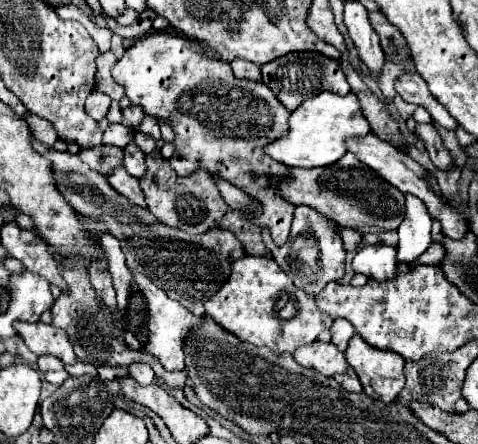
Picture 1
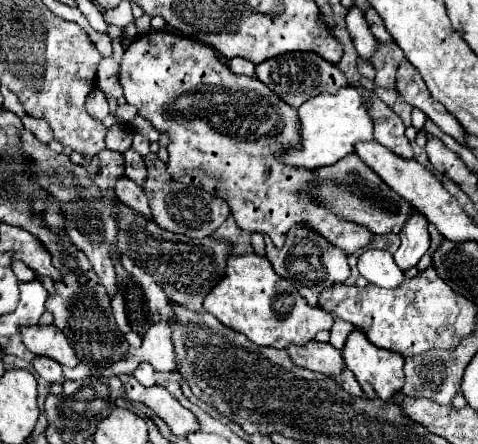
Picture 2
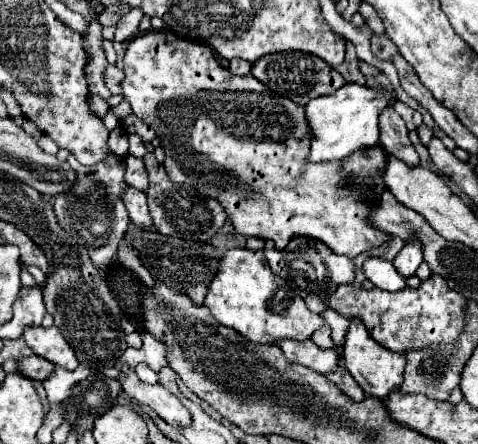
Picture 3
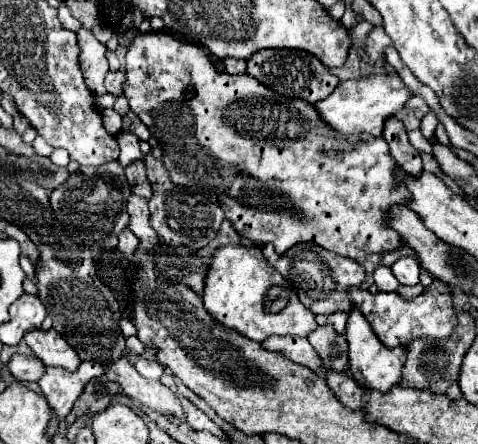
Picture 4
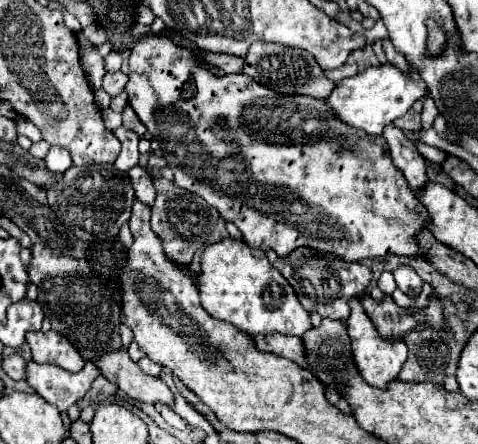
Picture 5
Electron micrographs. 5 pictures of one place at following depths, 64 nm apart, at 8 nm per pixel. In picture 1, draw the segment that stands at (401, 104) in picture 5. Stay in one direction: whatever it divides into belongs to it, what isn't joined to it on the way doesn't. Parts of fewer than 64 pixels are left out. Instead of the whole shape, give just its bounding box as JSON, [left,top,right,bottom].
[266,92,370,168]

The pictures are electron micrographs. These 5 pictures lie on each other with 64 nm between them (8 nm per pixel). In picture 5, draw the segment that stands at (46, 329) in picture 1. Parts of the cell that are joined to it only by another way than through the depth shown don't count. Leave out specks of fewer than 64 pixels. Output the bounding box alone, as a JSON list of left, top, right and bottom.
[26,332,84,372]

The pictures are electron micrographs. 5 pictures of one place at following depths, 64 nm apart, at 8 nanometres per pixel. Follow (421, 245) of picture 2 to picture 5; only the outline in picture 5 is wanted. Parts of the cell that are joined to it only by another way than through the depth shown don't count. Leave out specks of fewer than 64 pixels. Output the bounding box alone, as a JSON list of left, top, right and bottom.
[394,266,422,296]

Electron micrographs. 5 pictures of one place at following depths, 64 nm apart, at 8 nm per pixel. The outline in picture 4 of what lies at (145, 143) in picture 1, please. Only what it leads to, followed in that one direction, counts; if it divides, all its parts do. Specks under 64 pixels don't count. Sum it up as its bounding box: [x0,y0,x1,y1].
[116,132,142,168]

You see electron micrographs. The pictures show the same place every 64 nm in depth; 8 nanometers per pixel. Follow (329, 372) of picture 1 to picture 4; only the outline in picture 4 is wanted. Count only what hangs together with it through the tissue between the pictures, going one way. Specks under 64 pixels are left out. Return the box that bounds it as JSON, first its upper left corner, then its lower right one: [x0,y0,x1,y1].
[262,336,322,370]

